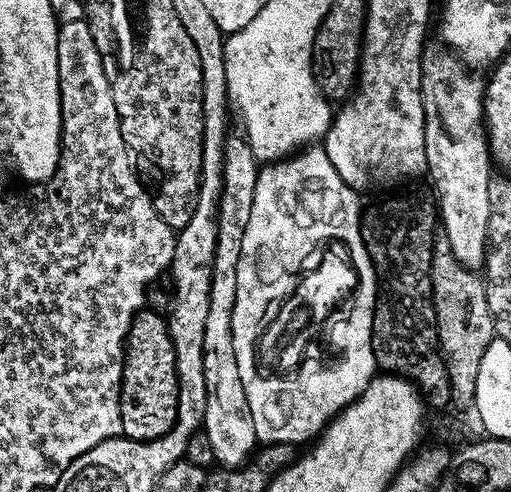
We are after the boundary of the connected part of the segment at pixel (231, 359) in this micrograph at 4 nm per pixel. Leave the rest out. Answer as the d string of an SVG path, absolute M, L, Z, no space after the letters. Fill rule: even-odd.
M228 135L223 143L223 185L215 219L217 250L211 271L209 315L205 318L205 410L201 425L202 435L207 435L206 447L214 463L227 470L242 468L252 459L257 448L253 410L249 410L249 398L241 382L241 370L237 370L237 336L231 326L233 302L237 298L237 262L241 258L241 238L245 238L245 226L249 226L249 213L253 211L253 190L257 186L260 167L249 142L242 135Z

